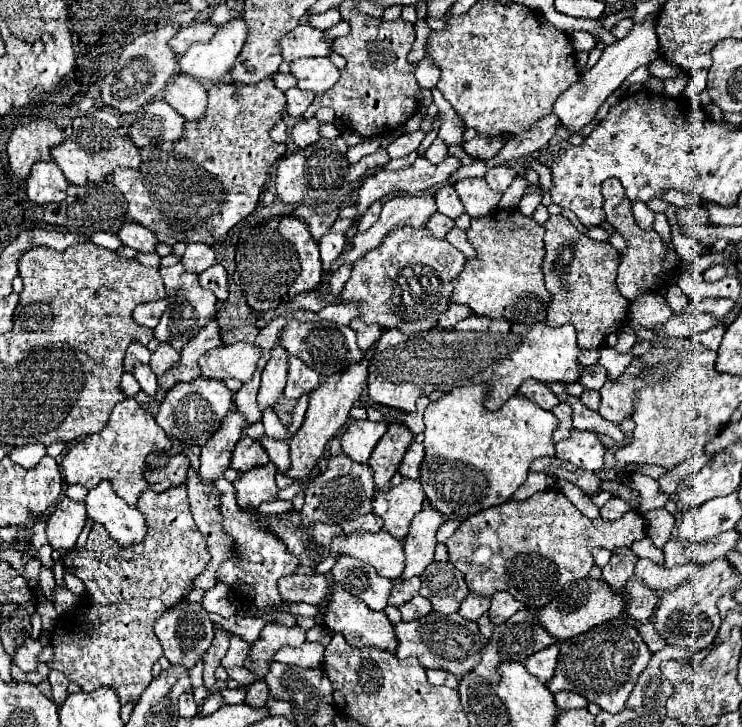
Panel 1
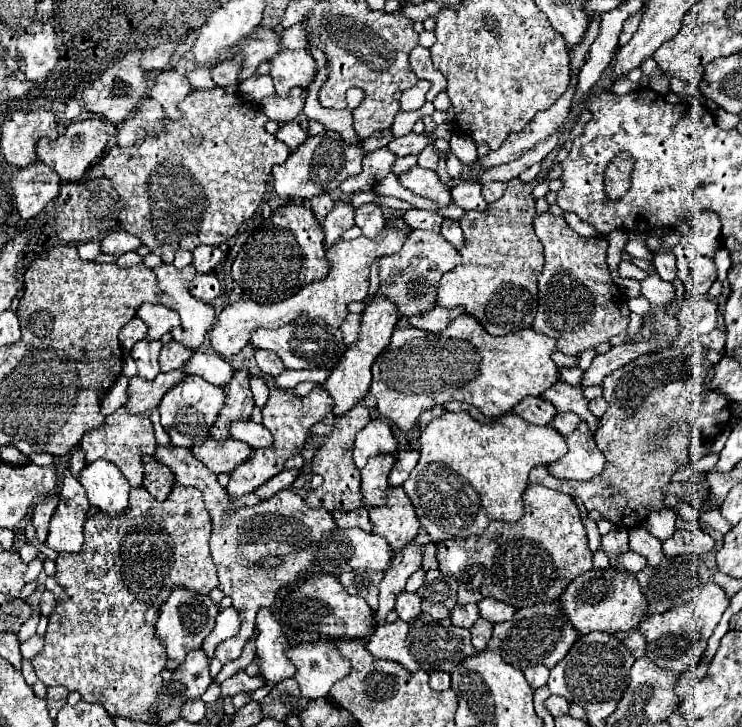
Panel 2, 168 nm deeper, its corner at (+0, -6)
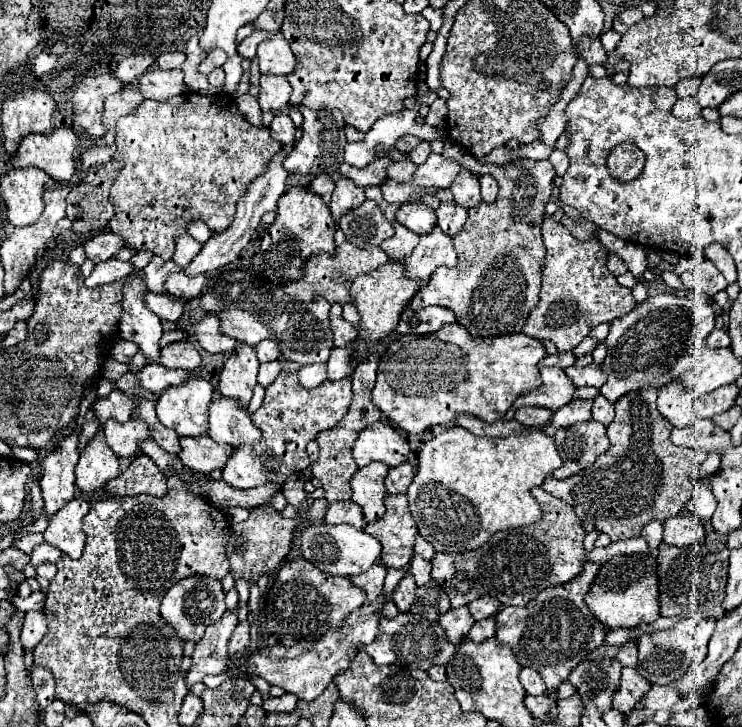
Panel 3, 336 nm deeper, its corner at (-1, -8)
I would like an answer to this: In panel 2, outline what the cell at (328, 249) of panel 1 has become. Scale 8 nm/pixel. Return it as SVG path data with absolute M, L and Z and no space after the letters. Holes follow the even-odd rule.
M335 200L333 210L327 214L323 220L323 230L325 230L325 244L331 246L345 230L355 226L355 208L351 202L345 200Z

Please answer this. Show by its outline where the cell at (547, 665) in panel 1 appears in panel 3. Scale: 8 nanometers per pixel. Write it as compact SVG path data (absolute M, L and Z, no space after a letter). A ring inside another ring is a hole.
M522 668L520 682L528 694L544 694L544 690L546 690L540 674L534 668Z

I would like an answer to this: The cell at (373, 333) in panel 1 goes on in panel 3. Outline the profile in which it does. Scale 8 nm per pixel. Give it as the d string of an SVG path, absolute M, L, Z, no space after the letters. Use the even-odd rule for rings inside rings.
M338 304L330 310L330 326L334 330L334 346L346 346L356 338L356 328L342 318L342 308Z

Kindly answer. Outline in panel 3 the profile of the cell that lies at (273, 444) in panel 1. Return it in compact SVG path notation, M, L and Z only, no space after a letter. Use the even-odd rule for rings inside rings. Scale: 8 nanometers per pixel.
M214 400L210 404L210 428L208 434L220 444L240 446L256 444L262 440L262 432L252 424L246 408L240 408L234 400Z

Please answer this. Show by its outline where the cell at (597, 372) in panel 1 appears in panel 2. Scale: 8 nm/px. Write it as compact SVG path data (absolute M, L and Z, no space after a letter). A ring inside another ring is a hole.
M561 366L559 368L559 374L561 378L571 384L571 386L579 386L581 384L581 376L583 376L583 370L577 368L577 366Z

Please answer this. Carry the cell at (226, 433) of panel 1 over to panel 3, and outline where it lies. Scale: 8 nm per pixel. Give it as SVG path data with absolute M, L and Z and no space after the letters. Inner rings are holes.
M242 344L234 356L230 356L224 362L224 368L220 372L218 390L224 398L236 400L242 408L248 406L252 398L252 390L256 386L256 374L258 374L258 360L256 350L252 346Z

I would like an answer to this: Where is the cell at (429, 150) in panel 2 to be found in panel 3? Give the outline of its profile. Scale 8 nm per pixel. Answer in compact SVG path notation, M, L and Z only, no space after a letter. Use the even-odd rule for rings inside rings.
M420 142L408 156L410 156L410 160L412 160L416 166L420 166L420 164L426 162L426 158L428 158L430 154L432 154L430 144L428 144L428 142Z

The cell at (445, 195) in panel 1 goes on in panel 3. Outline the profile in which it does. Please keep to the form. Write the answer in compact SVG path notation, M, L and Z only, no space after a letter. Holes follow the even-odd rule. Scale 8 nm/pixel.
M400 160L400 162L394 162L392 168L388 168L388 178L400 184L406 184L412 180L414 172L416 172L416 164L412 164L412 160Z

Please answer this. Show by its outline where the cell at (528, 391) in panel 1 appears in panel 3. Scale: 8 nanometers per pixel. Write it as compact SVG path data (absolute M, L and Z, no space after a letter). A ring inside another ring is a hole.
M524 406L524 408L518 408L516 414L514 414L514 420L524 424L524 426L546 426L552 418L552 410L546 410L546 408L530 408L530 406Z

